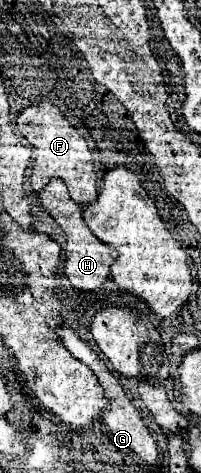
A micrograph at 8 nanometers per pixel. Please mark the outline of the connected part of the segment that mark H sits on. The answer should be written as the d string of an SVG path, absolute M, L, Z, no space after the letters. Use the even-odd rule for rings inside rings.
M53 178L41 192L39 198L43 202L43 206L49 210L49 214L53 216L53 220L63 228L65 238L67 238L67 250L65 250L65 274L69 278L69 282L79 288L79 290L95 290L99 288L107 278L109 278L109 268L111 264L117 260L117 252L115 248L107 246L105 242L97 240L97 236L87 228L85 220L83 220L83 208L79 204L75 204L69 198L67 186L63 184L63 180Z

